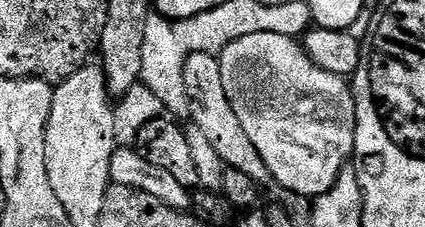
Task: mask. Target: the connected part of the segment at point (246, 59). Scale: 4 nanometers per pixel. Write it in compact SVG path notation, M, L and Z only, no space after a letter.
M247 34L247 38L228 44L219 53L219 59L231 110L235 110L239 122L243 122L243 130L247 130L247 138L251 138L251 146L255 146L255 150L259 150L259 158L267 162L267 170L271 170L274 181L297 196L316 198L327 194L353 159L357 119L350 81L315 66L305 52L304 43L283 34Z

